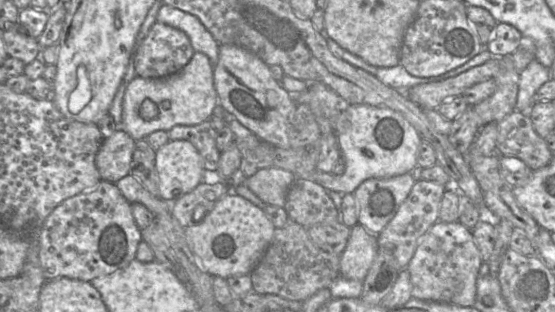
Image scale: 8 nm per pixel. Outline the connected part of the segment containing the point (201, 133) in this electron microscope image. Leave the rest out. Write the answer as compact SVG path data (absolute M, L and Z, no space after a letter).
M210 120L198 125L176 125L168 130L170 140L188 140L198 150L205 171L217 173L221 152L216 145L217 131Z

